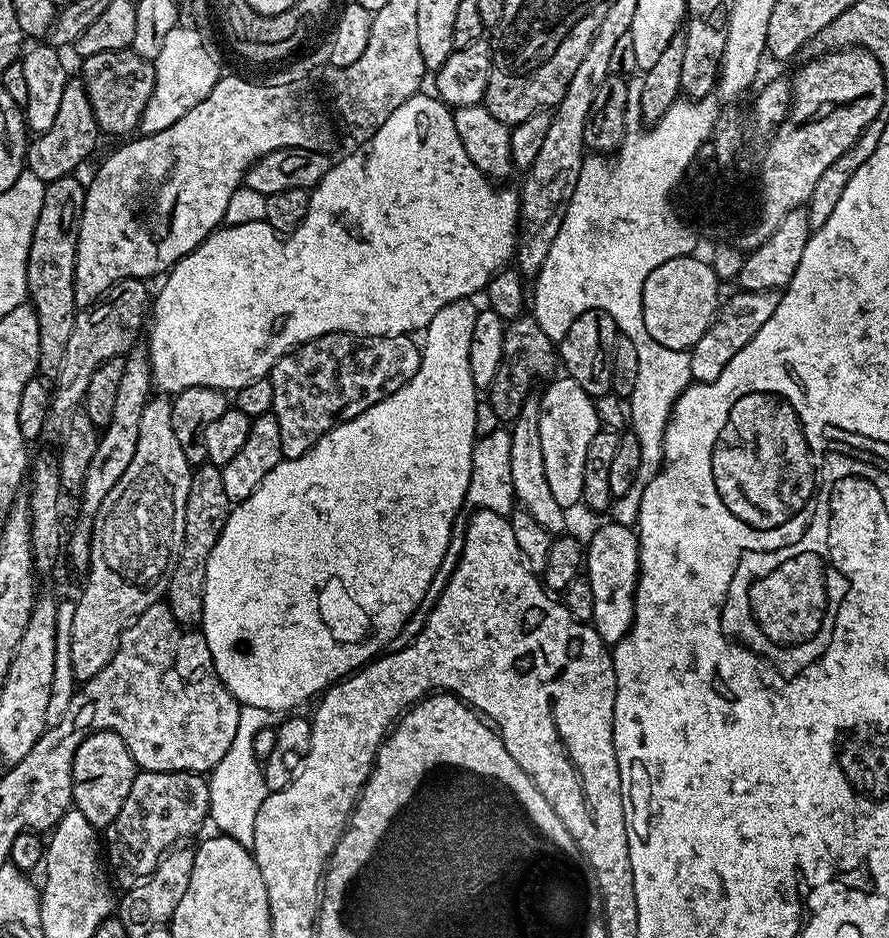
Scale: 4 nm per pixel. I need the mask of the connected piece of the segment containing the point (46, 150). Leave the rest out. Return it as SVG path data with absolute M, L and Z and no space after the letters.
M70 78L66 82L66 90L62 90L62 103L58 105L58 115L54 117L50 130L39 133L29 143L27 171L33 172L45 182L73 175L77 171L76 167L95 150L96 136L98 137L98 129L86 86L83 80Z

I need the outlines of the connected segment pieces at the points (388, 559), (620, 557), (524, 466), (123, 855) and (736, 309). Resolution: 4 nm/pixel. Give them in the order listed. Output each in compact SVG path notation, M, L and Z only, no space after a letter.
M471 299L455 300L454 302L450 302L450 306L442 306L442 310L438 310L438 314L434 314L434 318L422 332L424 340L422 339L420 368L414 374L414 378L410 378L410 382L406 382L406 386L402 386L382 402L370 406L370 410L358 414L354 419L346 420L344 423L336 425L335 428L331 428L315 446L310 450L306 450L306 454L302 454L298 458L281 460L278 466L274 466L274 470L270 470L270 474L266 474L266 478L262 478L258 490L254 490L254 494L250 494L250 498L246 498L241 504L235 505L235 507L229 511L226 526L222 530L222 534L218 538L214 550L210 550L210 558L206 562L206 586L204 587L204 618L202 621L202 631L206 638L206 642L210 646L210 654L214 658L214 670L218 674L218 678L224 683L226 690L230 690L232 697L240 701L241 705L249 704L250 706L262 706L262 710L270 710L277 714L288 714L293 710L299 709L296 707L298 707L299 704L306 703L311 696L313 696L313 698L319 697L321 693L333 687L337 682L345 679L349 674L377 659L377 657L389 647L387 644L407 626L408 619L419 610L420 603L426 598L429 599L430 582L434 582L434 574L438 574L438 566L442 566L442 558L446 554L452 533L457 527L456 515L459 514L460 508L463 509L465 507L464 499L466 498L466 490L470 486L470 474L472 473L472 451L478 439L478 433L476 431L476 410L478 407L476 396L478 396L478 389L474 386L474 378L470 378L470 337L474 334L474 322L476 321L478 308L477 305L474 306L472 303L473 301Z
M607 522L586 540L586 575L594 590L594 614L591 625L598 638L614 646L634 622L636 583L640 577L640 538L629 525Z
M529 398L522 406L518 418L511 421L510 431L510 478L514 478L514 490L516 491L516 504L523 511L534 518L547 532L560 534L565 531L564 516L566 510L558 506L553 492L550 491L550 481L546 479L546 466L542 462L542 434L538 434L538 422L540 421L539 399Z
M137 771L130 794L126 794L122 810L118 810L118 818L114 818L102 832L106 864L115 883L127 890L148 879L166 853L187 841L184 840L187 836L194 835L204 820L206 824L209 806L210 790L201 773Z
M736 290L729 300L727 297L718 309L718 318L713 320L706 334L702 334L702 338L698 338L698 342L690 349L690 370L693 381L698 384L714 382L714 378L718 378L722 370L726 370L726 362L730 362L730 358L734 358L734 354L738 354L738 350L742 350L742 346L746 346L746 342L750 342L750 338L758 334L758 330L762 330L762 325L771 318L774 310L778 310L779 301L779 291Z

